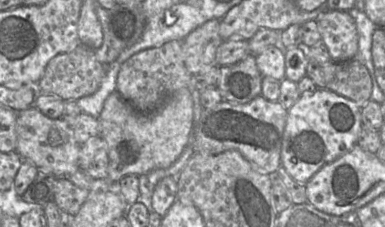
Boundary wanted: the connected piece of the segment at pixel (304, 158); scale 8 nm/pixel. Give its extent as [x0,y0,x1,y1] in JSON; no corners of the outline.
[281,89,362,184]

